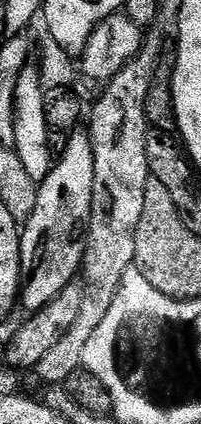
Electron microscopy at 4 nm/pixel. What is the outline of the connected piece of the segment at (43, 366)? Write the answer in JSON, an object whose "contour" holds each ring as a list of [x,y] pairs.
{"contour":[[[147,36],[142,50],[111,81],[105,82],[102,98],[94,105],[94,110],[89,110],[90,129],[88,136],[92,143],[92,155],[94,156],[94,182],[92,183],[92,211],[86,239],[86,250],[82,256],[80,280],[84,287],[84,300],[80,306],[80,312],[76,323],[68,327],[68,335],[59,339],[48,350],[48,355],[40,359],[40,363],[32,371],[33,376],[38,376],[46,387],[65,386],[72,371],[83,368],[84,347],[88,347],[88,339],[96,332],[96,327],[104,323],[108,310],[112,308],[112,302],[116,300],[116,291],[120,291],[120,283],[124,283],[124,275],[129,269],[135,268],[134,256],[136,255],[136,227],[140,227],[140,214],[144,211],[144,187],[148,187],[150,168],[148,167],[148,151],[146,150],[146,135],[148,122],[146,119],[146,100],[148,99],[148,87],[152,87],[152,79],[158,70],[158,62],[163,60],[162,41],[158,37]]]}

